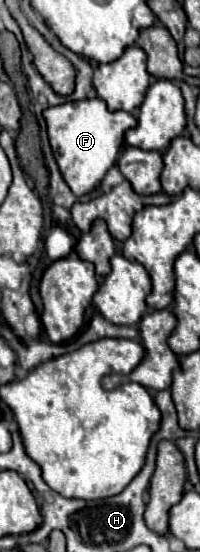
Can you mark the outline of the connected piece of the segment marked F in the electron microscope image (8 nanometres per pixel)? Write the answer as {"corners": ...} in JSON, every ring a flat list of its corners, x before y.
{"corners":[[101,99,71,101,45,109,49,141,65,183,75,195,85,195,99,185,105,171,115,165,123,145,123,133,135,127,135,117,127,111,109,111]]}

